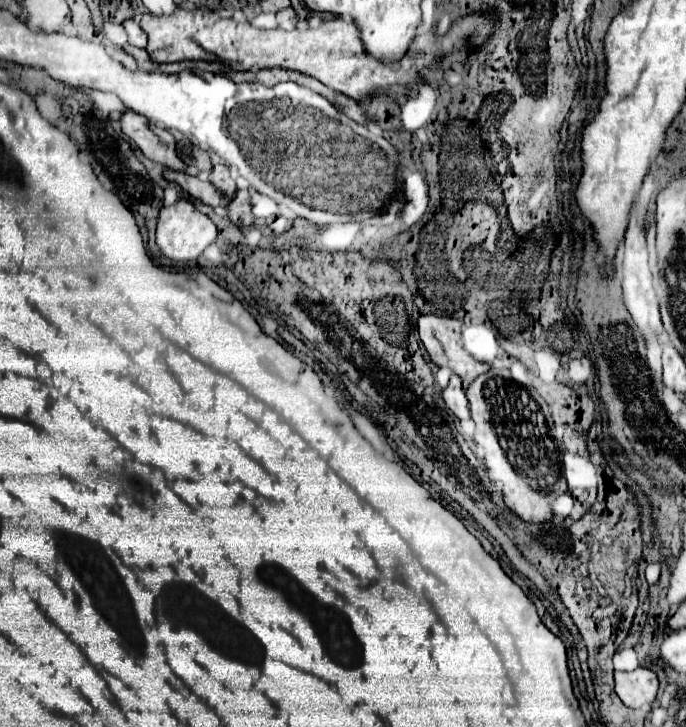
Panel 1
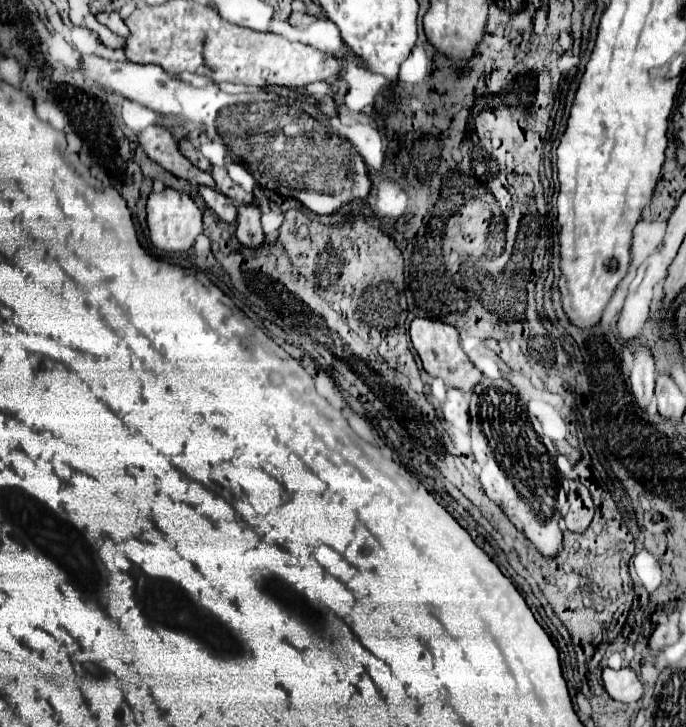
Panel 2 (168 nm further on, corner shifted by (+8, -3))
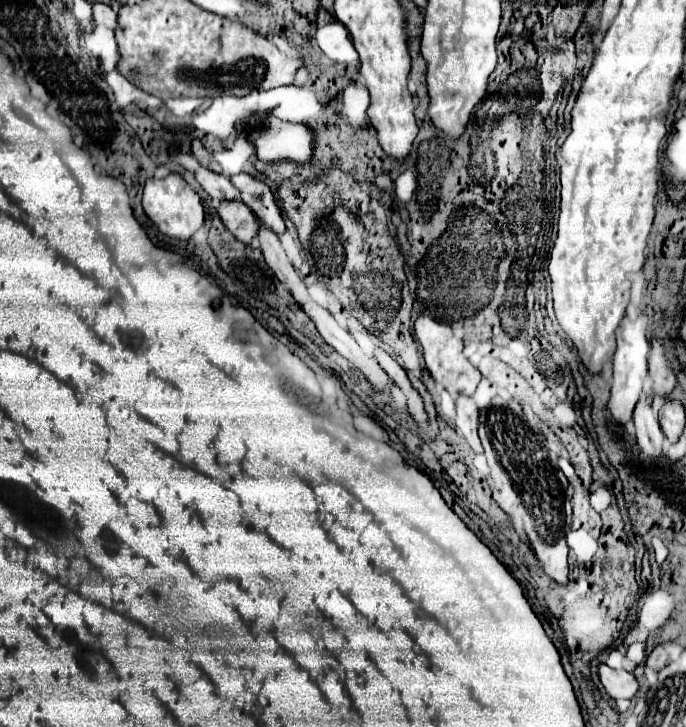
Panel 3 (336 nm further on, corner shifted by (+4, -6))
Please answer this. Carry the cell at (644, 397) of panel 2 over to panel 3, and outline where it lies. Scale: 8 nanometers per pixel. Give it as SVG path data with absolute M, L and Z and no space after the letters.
M642 395L634 409L632 421L636 425L636 441L642 453L650 455L650 459L658 459L662 455L664 433L658 425L658 411L652 407L650 395Z

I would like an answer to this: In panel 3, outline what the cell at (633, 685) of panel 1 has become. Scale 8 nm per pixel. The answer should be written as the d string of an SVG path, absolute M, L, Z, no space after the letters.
M602 663L598 667L598 675L600 675L600 681L602 681L606 693L612 699L634 699L634 695L638 693L638 681L636 681L634 673L616 671Z

